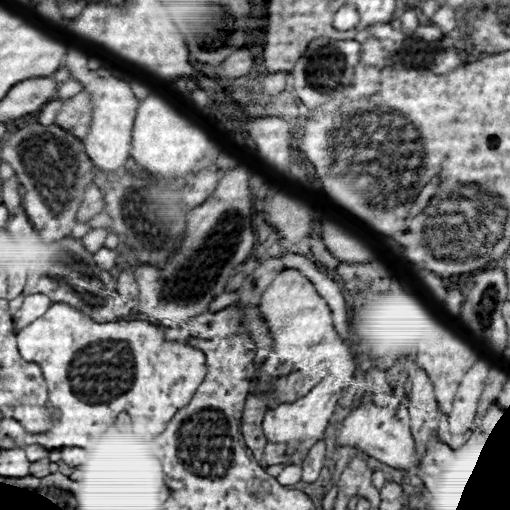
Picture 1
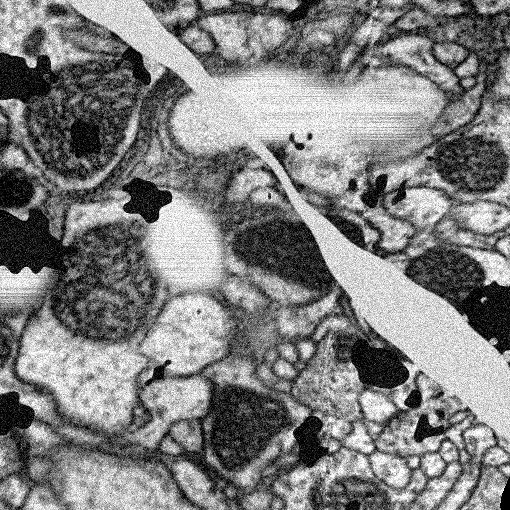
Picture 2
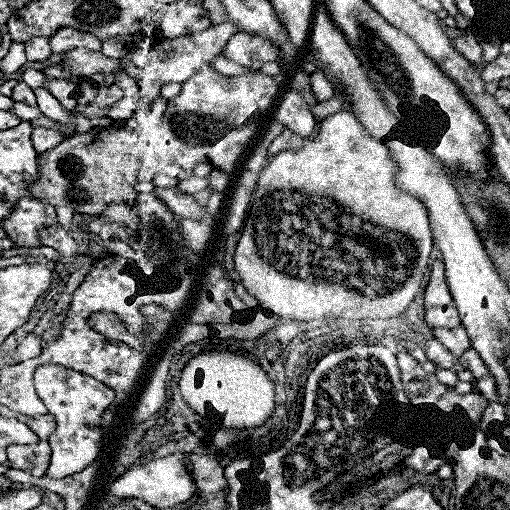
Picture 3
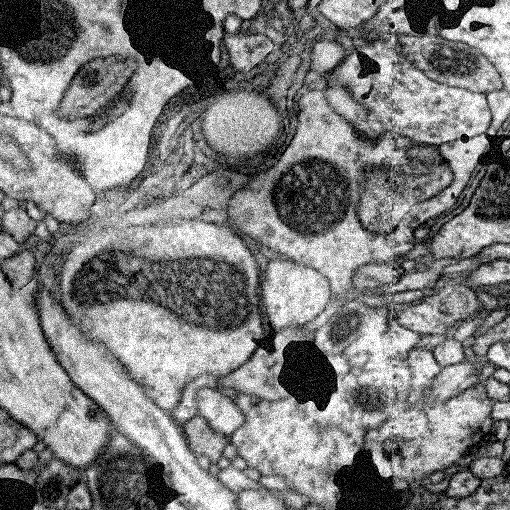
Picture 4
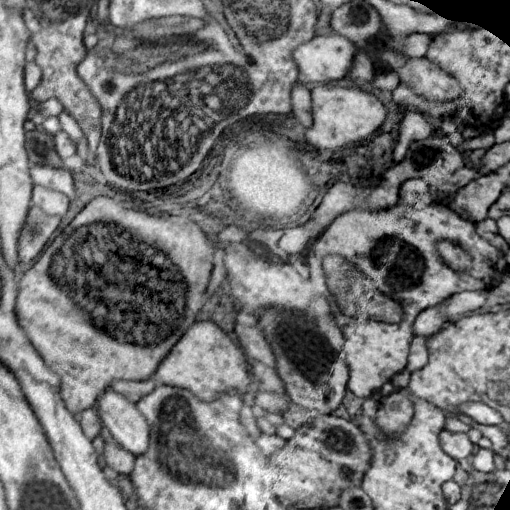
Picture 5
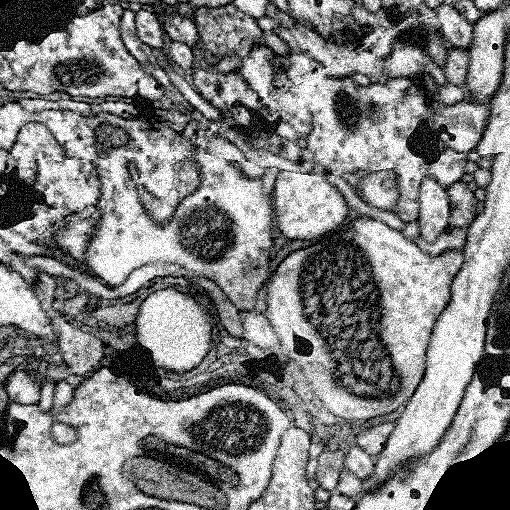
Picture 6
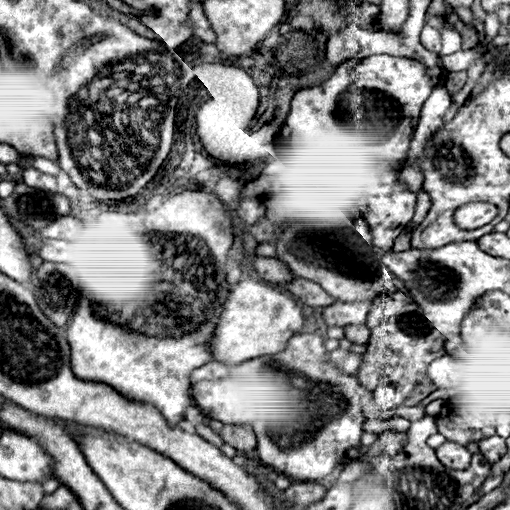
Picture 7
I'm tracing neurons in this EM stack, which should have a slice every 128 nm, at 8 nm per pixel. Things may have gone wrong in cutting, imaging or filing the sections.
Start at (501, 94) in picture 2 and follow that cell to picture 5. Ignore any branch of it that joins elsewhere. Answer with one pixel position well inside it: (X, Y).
(473, 360)

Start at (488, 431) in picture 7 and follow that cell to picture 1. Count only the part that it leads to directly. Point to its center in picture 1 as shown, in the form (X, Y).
(15, 386)

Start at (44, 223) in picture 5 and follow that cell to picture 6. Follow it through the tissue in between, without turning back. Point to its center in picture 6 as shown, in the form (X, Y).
(373, 439)

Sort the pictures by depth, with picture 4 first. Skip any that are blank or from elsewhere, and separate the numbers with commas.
4, 6, 3, 5, 7, 2, 1

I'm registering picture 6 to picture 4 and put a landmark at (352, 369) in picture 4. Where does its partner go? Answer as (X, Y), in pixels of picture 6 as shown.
(313, 120)

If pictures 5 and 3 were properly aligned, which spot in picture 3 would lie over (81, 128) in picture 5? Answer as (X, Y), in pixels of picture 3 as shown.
(426, 386)

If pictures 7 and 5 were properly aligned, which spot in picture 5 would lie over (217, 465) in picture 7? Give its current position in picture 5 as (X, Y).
(91, 471)

